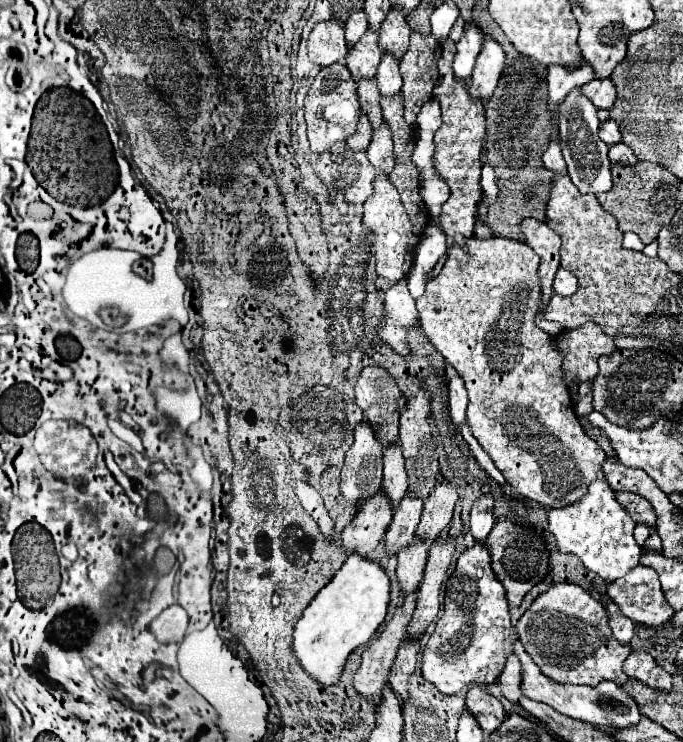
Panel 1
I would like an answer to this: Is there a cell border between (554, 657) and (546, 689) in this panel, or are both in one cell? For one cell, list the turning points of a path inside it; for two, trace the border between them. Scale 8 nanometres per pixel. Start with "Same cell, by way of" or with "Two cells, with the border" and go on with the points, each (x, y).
Two cells, with the border (518, 639), (523, 643), (527, 654), (531, 656), (533, 662), (540, 668), (540, 671), (547, 678), (555, 682), (566, 685), (595, 687), (605, 681)

